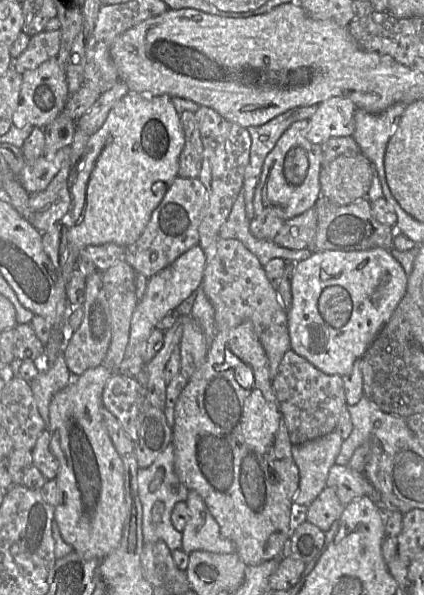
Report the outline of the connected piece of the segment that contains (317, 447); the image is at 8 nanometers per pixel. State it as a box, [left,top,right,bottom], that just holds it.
[292,431,343,507]

